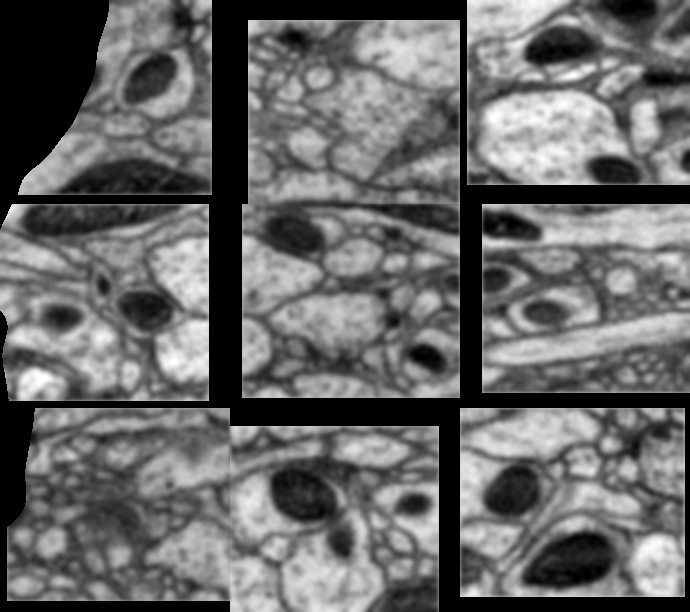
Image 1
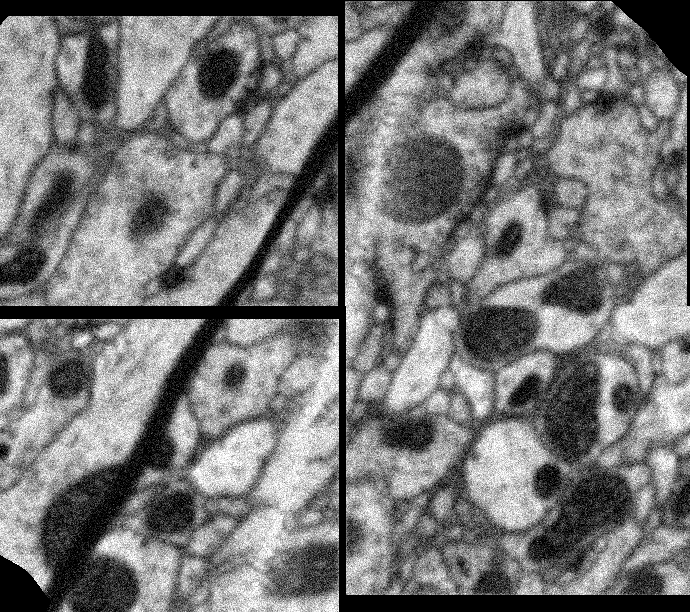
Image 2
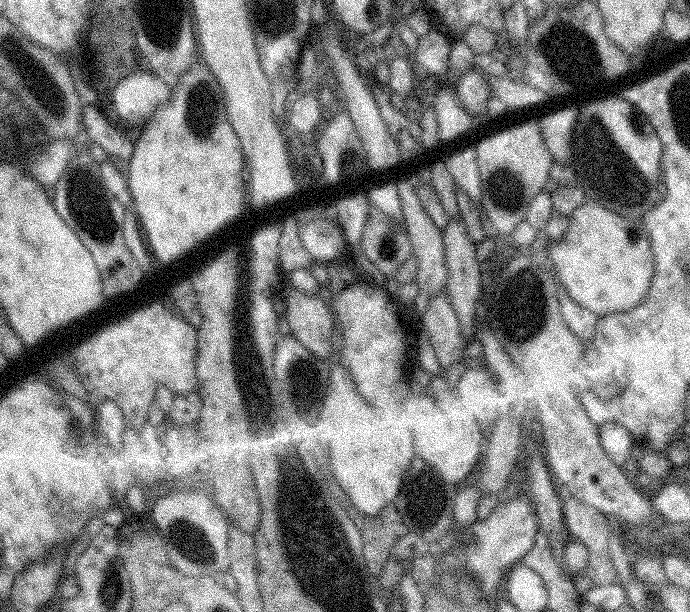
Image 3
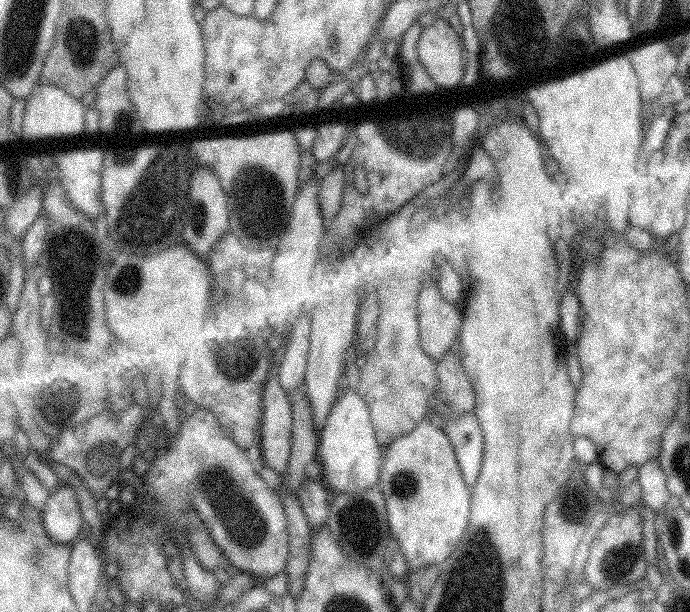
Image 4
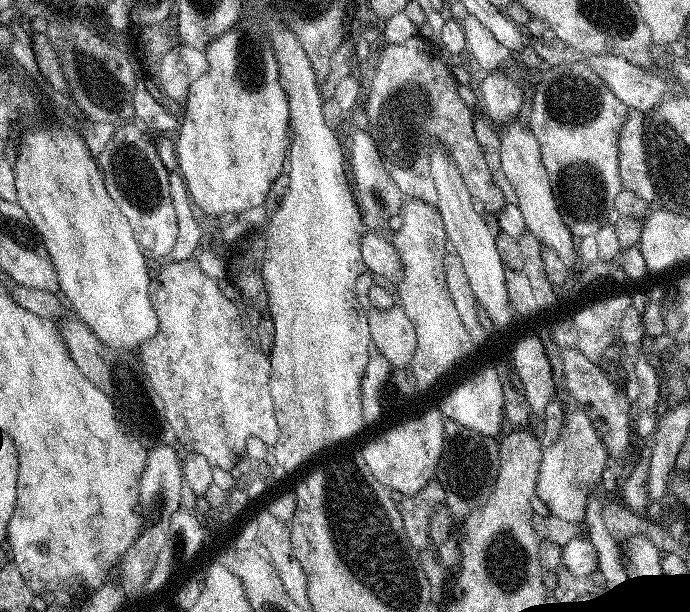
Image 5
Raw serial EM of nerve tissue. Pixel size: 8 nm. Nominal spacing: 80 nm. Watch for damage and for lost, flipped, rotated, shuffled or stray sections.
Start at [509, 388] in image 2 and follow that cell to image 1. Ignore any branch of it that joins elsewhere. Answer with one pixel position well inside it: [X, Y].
[490, 540]

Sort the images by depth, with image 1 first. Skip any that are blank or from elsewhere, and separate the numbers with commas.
1, 3, 5, 4, 2

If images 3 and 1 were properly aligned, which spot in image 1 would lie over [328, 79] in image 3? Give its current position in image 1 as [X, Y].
[645, 309]

